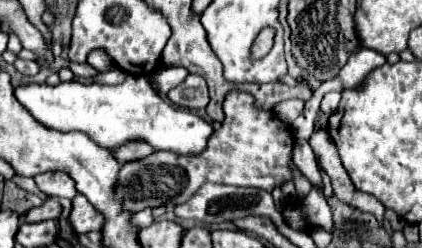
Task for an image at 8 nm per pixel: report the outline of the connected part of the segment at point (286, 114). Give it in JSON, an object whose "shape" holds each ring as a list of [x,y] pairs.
{"shape":[[[286,100],[286,102],[280,102],[278,106],[274,106],[274,112],[278,112],[282,122],[292,124],[302,114],[302,108],[304,108],[302,100]]]}

